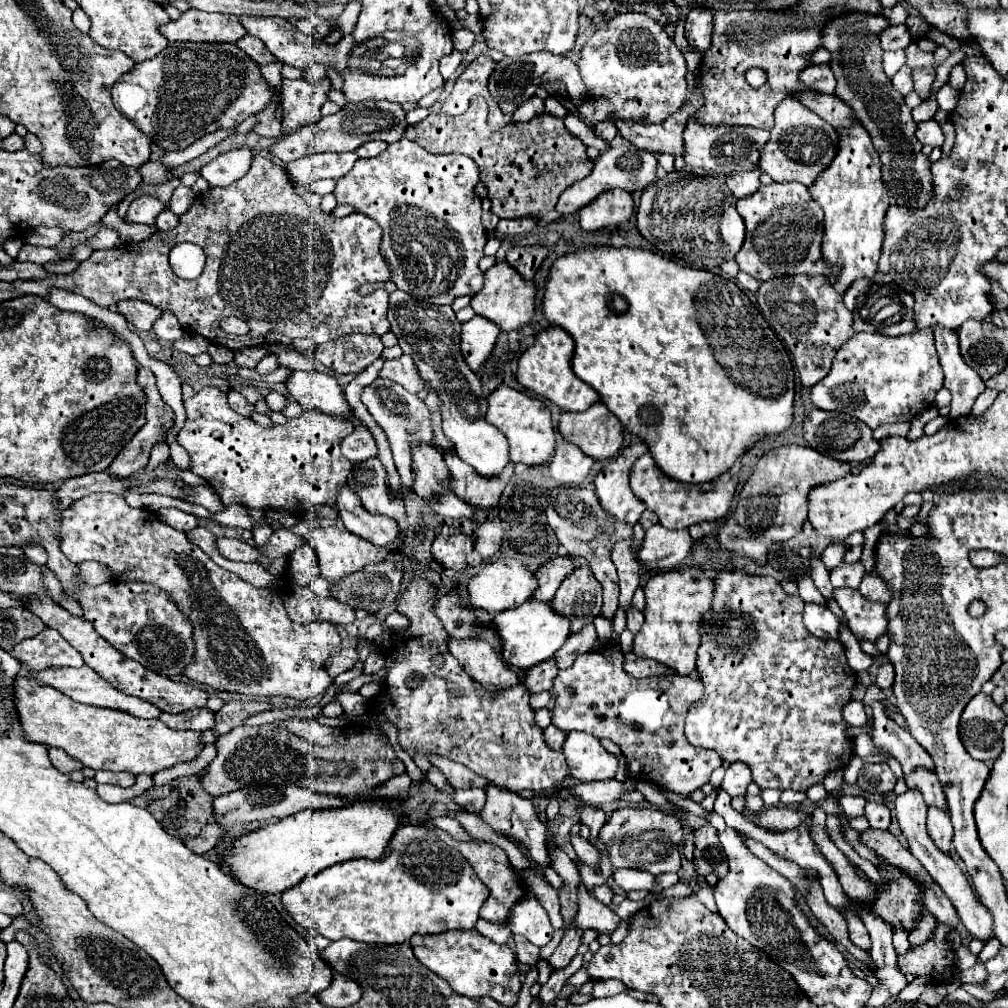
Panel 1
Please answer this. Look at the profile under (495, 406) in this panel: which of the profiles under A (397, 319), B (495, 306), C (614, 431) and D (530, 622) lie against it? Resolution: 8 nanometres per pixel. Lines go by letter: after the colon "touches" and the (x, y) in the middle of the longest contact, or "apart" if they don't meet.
A: touches (497, 429)
B: apart
C: touches (555, 431)
D: apart

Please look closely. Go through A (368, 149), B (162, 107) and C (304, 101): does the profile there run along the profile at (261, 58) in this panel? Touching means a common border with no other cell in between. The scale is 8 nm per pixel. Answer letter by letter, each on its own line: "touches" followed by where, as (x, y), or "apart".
A: apart
B: touches (247, 55)
C: apart

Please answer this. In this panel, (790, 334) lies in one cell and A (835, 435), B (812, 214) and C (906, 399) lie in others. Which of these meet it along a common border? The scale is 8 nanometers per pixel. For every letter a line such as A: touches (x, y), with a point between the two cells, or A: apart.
A: apart
B: touches (796, 274)
C: touches (832, 361)

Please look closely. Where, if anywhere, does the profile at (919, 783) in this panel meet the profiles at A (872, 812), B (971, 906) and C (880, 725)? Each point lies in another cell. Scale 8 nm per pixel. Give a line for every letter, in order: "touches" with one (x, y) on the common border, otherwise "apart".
A: apart
B: touches (921, 795)
C: touches (918, 767)

